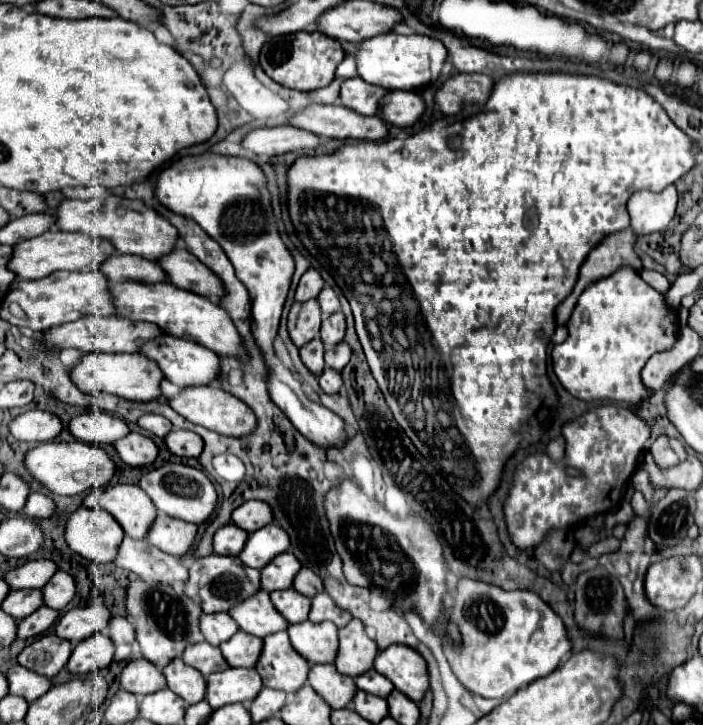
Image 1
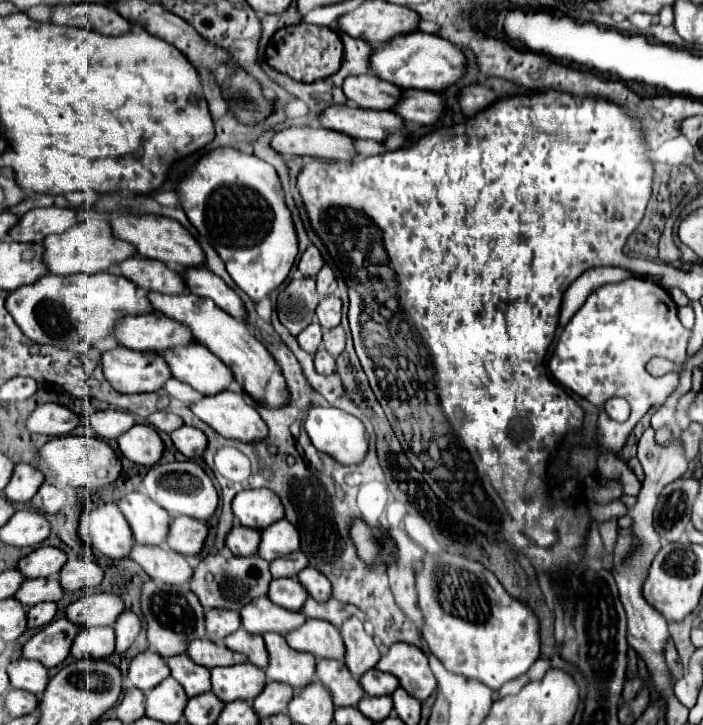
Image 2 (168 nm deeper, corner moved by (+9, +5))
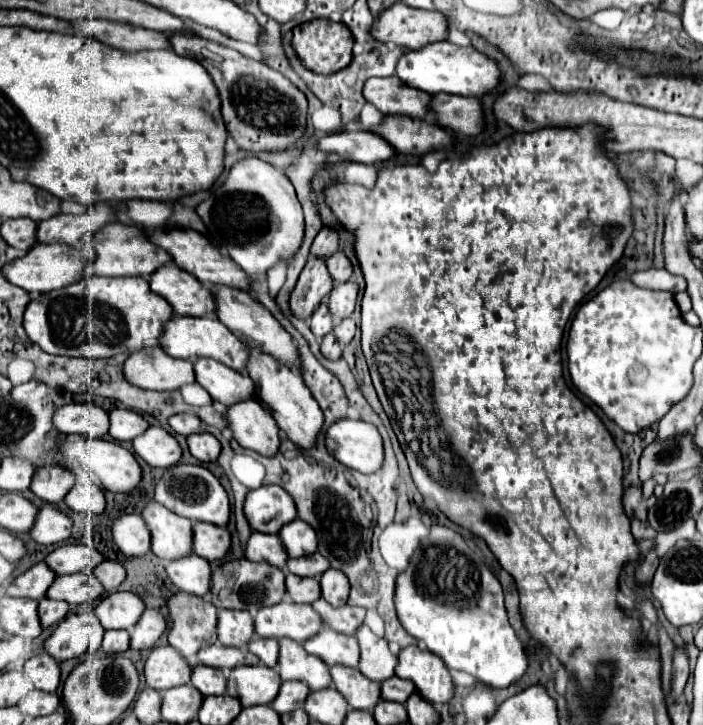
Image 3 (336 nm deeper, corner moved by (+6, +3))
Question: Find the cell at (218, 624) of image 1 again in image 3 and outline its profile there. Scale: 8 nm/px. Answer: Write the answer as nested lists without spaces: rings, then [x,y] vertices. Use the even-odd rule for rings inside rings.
[[[219,609],[219,641],[229,647],[247,645],[253,637],[253,617],[251,613],[239,613],[233,609]]]

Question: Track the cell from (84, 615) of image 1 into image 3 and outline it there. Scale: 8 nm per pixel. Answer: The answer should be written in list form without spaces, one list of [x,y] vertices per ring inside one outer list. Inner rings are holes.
[[[129,591],[109,593],[95,605],[95,615],[105,629],[133,629],[135,621],[139,621],[143,611],[143,599]]]

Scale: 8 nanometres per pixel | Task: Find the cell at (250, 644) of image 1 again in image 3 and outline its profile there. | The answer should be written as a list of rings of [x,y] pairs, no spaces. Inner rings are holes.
[[[255,635],[251,639],[251,643],[247,645],[247,649],[251,653],[255,653],[263,665],[267,665],[267,667],[277,665],[277,659],[279,659],[279,641],[277,639],[263,639],[263,637]]]

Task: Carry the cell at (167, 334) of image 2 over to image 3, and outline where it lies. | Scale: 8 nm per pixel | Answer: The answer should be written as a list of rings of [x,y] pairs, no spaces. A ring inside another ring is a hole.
[[[175,315],[167,325],[165,333],[159,337],[161,347],[171,355],[179,359],[199,359],[199,357],[209,357],[215,359],[235,371],[243,371],[247,365],[247,347],[239,337],[235,337],[223,323],[211,317],[181,317]]]

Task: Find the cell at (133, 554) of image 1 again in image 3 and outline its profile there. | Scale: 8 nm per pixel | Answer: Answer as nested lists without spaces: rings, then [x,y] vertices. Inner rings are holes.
[[[189,555],[167,563],[167,575],[179,591],[211,597],[211,565],[199,555]]]

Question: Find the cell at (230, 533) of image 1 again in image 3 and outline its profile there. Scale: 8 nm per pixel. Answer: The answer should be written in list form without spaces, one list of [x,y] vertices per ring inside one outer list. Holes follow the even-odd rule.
[[[253,533],[245,555],[249,561],[261,561],[267,565],[275,565],[279,569],[283,569],[283,565],[287,565],[287,549],[283,549],[283,543],[279,541],[279,535],[263,535],[263,533]]]

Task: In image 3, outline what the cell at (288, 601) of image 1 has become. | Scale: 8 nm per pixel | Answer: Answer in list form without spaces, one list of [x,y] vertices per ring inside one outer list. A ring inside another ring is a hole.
[[[287,573],[287,591],[289,599],[295,603],[313,603],[321,597],[319,593],[319,579],[315,577],[299,577],[293,573]]]

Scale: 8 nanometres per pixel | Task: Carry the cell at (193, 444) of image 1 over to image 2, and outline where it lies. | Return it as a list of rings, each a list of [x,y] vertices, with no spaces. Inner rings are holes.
[[[182,425],[180,429],[170,433],[170,439],[176,445],[176,449],[182,455],[190,457],[190,459],[200,457],[204,453],[204,449],[206,449],[206,435],[200,429],[196,429],[196,427]]]

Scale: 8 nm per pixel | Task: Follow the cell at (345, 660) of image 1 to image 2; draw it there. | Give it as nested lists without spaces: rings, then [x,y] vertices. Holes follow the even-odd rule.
[[[350,617],[348,621],[342,623],[340,627],[340,635],[346,647],[344,653],[344,663],[348,667],[348,671],[360,679],[368,669],[374,669],[378,659],[380,659],[380,651],[374,643],[374,639],[364,631],[362,621],[358,617]]]

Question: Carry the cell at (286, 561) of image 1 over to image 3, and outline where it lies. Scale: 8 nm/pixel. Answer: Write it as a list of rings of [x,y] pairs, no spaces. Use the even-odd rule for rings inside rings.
[[[313,553],[311,557],[299,557],[287,561],[287,571],[299,575],[299,577],[321,577],[323,571],[327,571],[327,559],[321,557],[321,553]]]

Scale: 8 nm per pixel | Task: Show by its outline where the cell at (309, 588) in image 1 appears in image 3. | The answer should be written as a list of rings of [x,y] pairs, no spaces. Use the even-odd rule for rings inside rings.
[[[329,569],[321,575],[323,599],[327,603],[331,603],[333,607],[341,607],[347,603],[349,589],[351,589],[351,585],[349,585],[345,573],[339,573],[339,569]]]

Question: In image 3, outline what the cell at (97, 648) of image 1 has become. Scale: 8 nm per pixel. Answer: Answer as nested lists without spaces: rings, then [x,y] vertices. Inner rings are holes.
[[[105,631],[103,637],[103,645],[101,649],[107,655],[115,655],[115,653],[123,653],[129,649],[129,633],[127,631]]]

